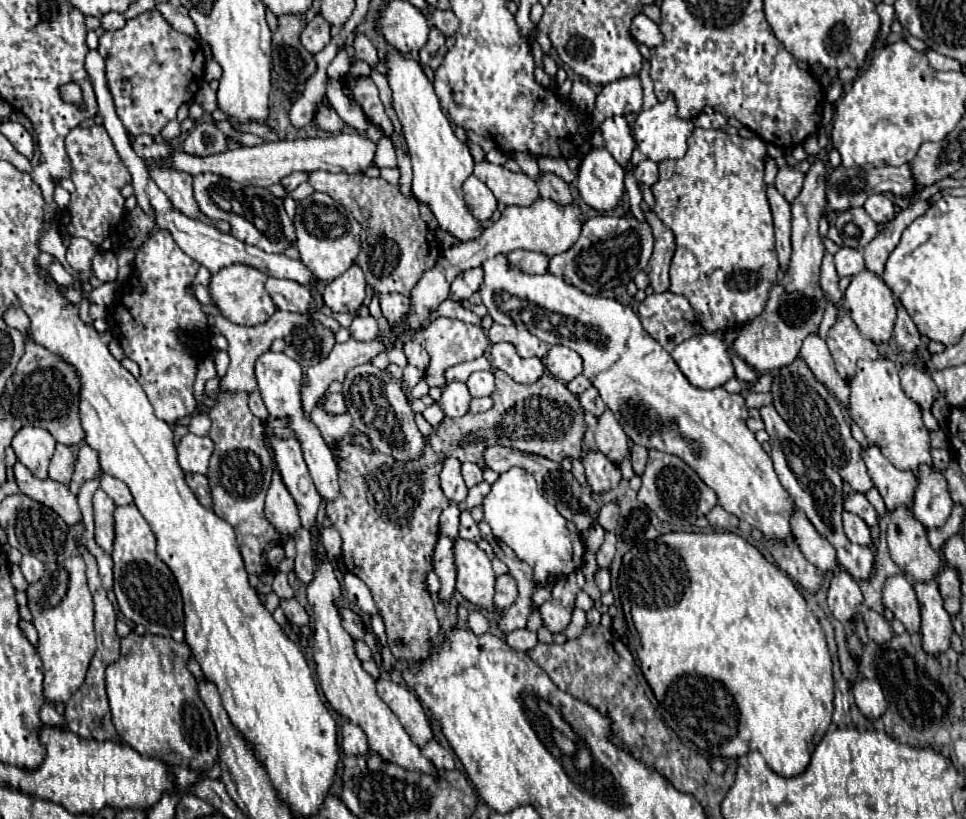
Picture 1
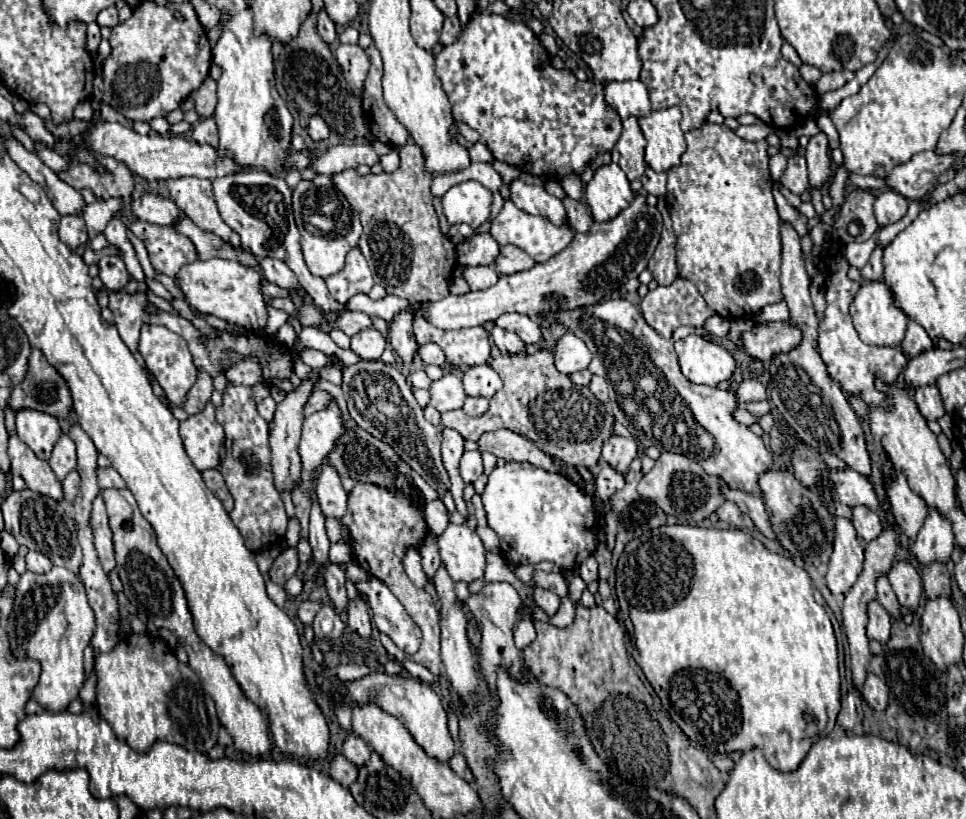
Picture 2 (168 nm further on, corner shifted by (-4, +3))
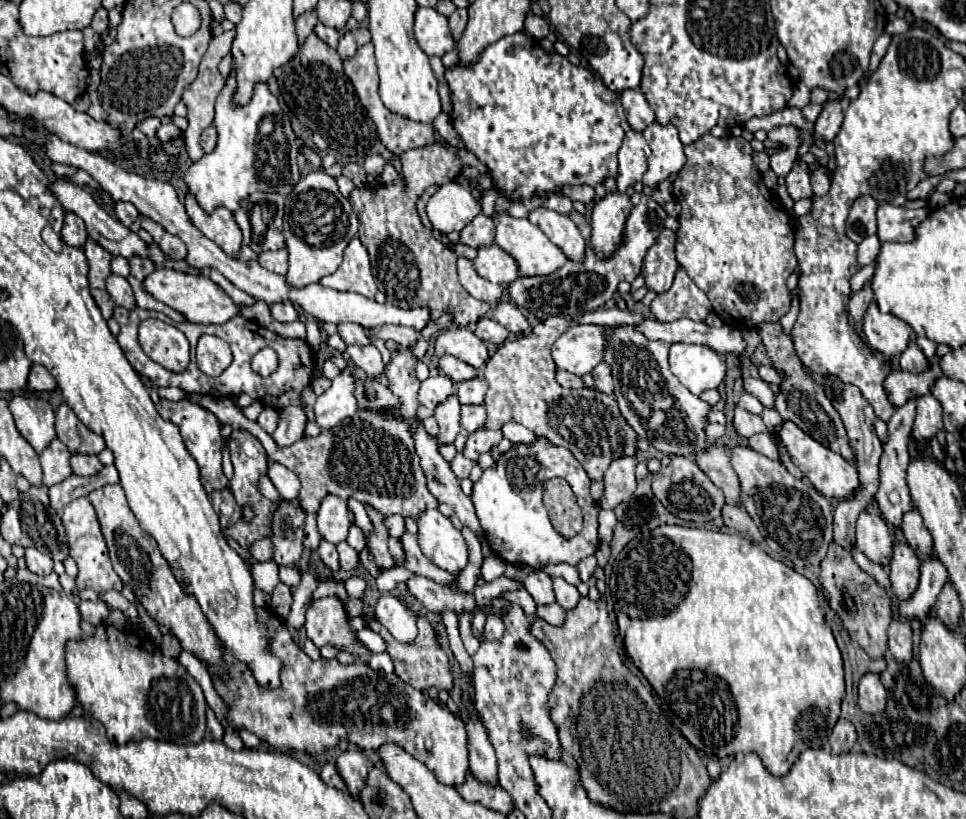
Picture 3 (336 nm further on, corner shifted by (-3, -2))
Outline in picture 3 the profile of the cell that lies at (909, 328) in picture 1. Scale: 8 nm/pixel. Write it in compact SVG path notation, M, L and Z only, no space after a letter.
M911 341L907 351L901 355L901 369L909 373L923 373L929 369L929 361L923 355L923 351L915 345L915 341Z

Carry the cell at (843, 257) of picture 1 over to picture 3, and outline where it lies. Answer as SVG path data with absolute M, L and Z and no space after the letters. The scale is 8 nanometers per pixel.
M871 235L871 237L863 239L861 245L859 245L859 251L857 251L857 259L859 259L861 267L873 263L879 255L879 249L881 249L881 241L879 241L877 235Z

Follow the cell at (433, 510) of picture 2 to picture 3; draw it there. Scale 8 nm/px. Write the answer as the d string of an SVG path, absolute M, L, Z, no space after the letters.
M397 349L385 369L387 387L397 395L397 409L359 409L355 417L343 419L339 425L323 431L317 437L303 437L289 447L277 447L277 443L267 435L257 421L249 421L237 403L229 397L207 397L207 395L187 395L189 401L207 407L221 423L233 429L249 431L267 451L271 461L279 461L291 469L301 479L301 493L297 501L307 513L315 513L325 495L337 495L347 501L349 497L377 509L383 515L417 517L421 511L437 507L439 501L429 493L423 469L419 465L419 455L415 453L415 443L411 437L411 423L417 421L417 391L419 379L415 377L417 359L411 349Z

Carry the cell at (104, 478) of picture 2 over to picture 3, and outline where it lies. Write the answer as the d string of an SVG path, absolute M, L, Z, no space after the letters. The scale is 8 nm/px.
M71 453L71 469L75 475L85 475L91 477L99 473L103 465L99 463L97 455L85 455L85 453Z

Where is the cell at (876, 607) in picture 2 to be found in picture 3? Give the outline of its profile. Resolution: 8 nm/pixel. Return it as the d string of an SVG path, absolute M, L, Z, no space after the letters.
M831 541L827 555L819 563L819 569L821 569L819 579L821 579L823 595L829 601L831 609L843 621L843 627L847 629L849 637L871 659L883 657L887 651L887 625L891 623L891 597L887 595L887 591L853 561L847 549L835 545L835 541Z

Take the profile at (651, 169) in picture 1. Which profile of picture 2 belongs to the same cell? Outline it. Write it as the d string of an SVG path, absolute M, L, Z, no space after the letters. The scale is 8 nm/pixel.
M646 168L644 176L640 178L642 182L642 188L648 192L648 194L654 194L654 196L664 196L666 194L666 172L654 172L652 168Z

